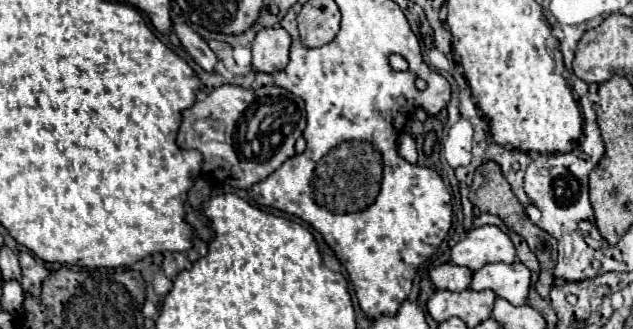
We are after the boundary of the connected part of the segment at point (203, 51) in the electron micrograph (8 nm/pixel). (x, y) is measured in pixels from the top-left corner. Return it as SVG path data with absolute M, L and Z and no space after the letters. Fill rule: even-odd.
M174 22L174 32L180 38L182 46L186 48L186 52L206 70L206 72L214 72L214 66L218 62L216 54L210 50L210 46L184 22Z

